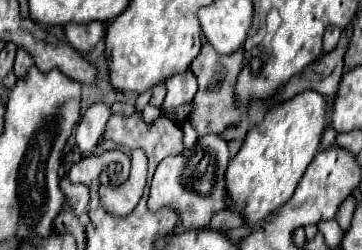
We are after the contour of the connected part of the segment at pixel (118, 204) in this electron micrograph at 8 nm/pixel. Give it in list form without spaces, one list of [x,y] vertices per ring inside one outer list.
[[[134,150],[134,172],[130,172],[128,180],[116,188],[100,188],[102,204],[108,208],[110,214],[124,216],[132,208],[136,208],[142,188],[146,182],[146,154],[142,150]]]

